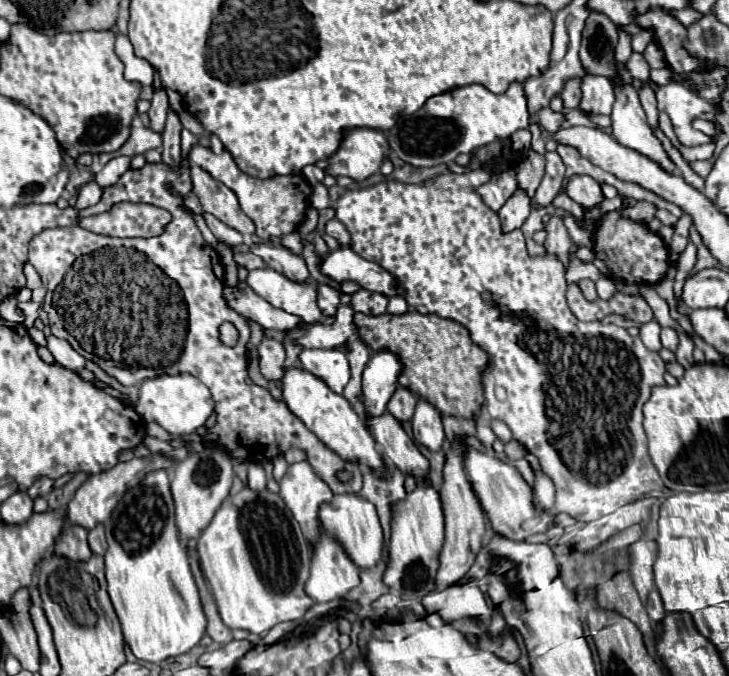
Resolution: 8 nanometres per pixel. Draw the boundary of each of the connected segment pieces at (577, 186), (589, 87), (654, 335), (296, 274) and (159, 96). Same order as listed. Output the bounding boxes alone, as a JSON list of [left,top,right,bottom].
[[566,174,604,208],[580,76,614,114],[640,320,662,352],[250,244,310,282],[148,88,168,132]]

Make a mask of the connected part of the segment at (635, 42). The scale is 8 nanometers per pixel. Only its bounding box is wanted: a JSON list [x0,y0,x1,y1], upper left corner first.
[632,30,654,52]

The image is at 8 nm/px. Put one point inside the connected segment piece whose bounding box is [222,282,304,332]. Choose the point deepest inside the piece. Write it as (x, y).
(241, 298)

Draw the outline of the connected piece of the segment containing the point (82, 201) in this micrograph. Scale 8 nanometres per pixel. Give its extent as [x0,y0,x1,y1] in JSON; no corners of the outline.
[76,180,102,210]

